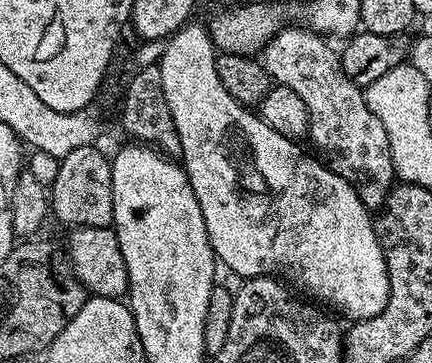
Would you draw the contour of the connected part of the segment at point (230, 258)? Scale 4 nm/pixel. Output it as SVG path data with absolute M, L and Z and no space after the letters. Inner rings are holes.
M195 23L184 24L174 36L170 37L169 43L164 47L159 69L161 70L161 86L165 86L165 102L169 102L169 110L173 114L173 126L177 126L177 138L181 138L181 167L193 186L193 194L197 196L197 206L201 206L201 218L205 218L205 230L209 234L211 249L214 250L218 260L225 262L230 269L235 270L244 278L257 276L282 278L294 285L296 289L304 288L308 292L306 293L308 297L316 296L316 298L311 298L316 301L324 300L325 303L332 304L337 311L352 316L350 318L352 321L372 320L374 316L381 314L381 310L385 310L385 302L389 294L387 267L375 233L372 213L363 205L361 198L357 198L353 186L349 186L349 182L333 174L322 159L314 155L306 156L299 149L300 145L296 141L277 134L277 130L267 125L248 105L237 102L229 94L229 90L225 90L221 78L217 78L217 66L215 65L217 49L211 41L211 33L205 30L204 25L202 28L201 25Z

